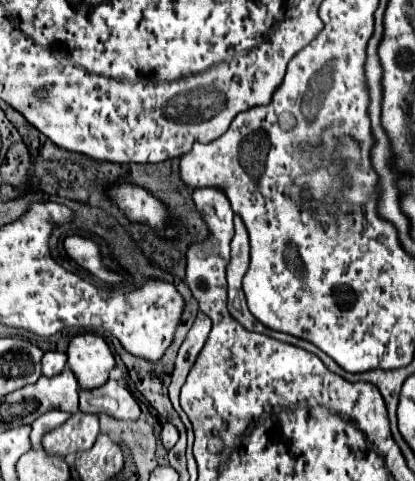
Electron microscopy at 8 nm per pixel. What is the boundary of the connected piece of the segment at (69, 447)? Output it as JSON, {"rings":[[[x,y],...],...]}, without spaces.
{"rings":[[[78,411],[70,415],[66,423],[46,433],[42,439],[42,447],[50,455],[68,455],[76,451],[86,451],[88,447],[94,445],[98,433],[100,433],[98,415],[88,415]]]}

